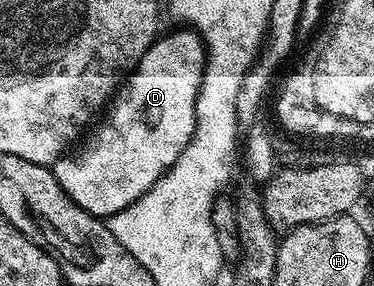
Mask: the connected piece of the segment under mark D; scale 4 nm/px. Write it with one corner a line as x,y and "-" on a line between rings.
179,27
176,33
166,33
155,38
138,65
127,74
106,110
107,118
105,113
98,122
99,130
78,146
79,154
76,157
64,155
55,160
53,172
57,183
73,203
95,217
112,217
117,211
141,199
141,195
170,169
181,151
185,151
193,135
195,104
203,78
203,66
207,63
207,51
202,37
190,27

